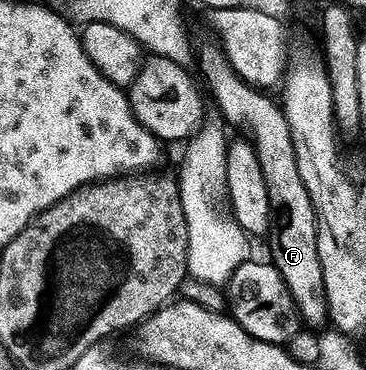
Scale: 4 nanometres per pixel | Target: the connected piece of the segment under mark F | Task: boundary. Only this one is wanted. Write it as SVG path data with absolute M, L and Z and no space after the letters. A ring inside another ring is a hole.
M203 44L201 64L209 74L209 84L218 102L221 118L229 125L244 126L258 151L259 167L267 185L266 208L270 236L264 242L262 261L277 273L284 294L287 328L298 337L306 336L321 347L321 341L334 329L330 304L324 290L322 267L316 251L315 213L296 169L290 129L281 106L265 92L239 78L217 44Z

